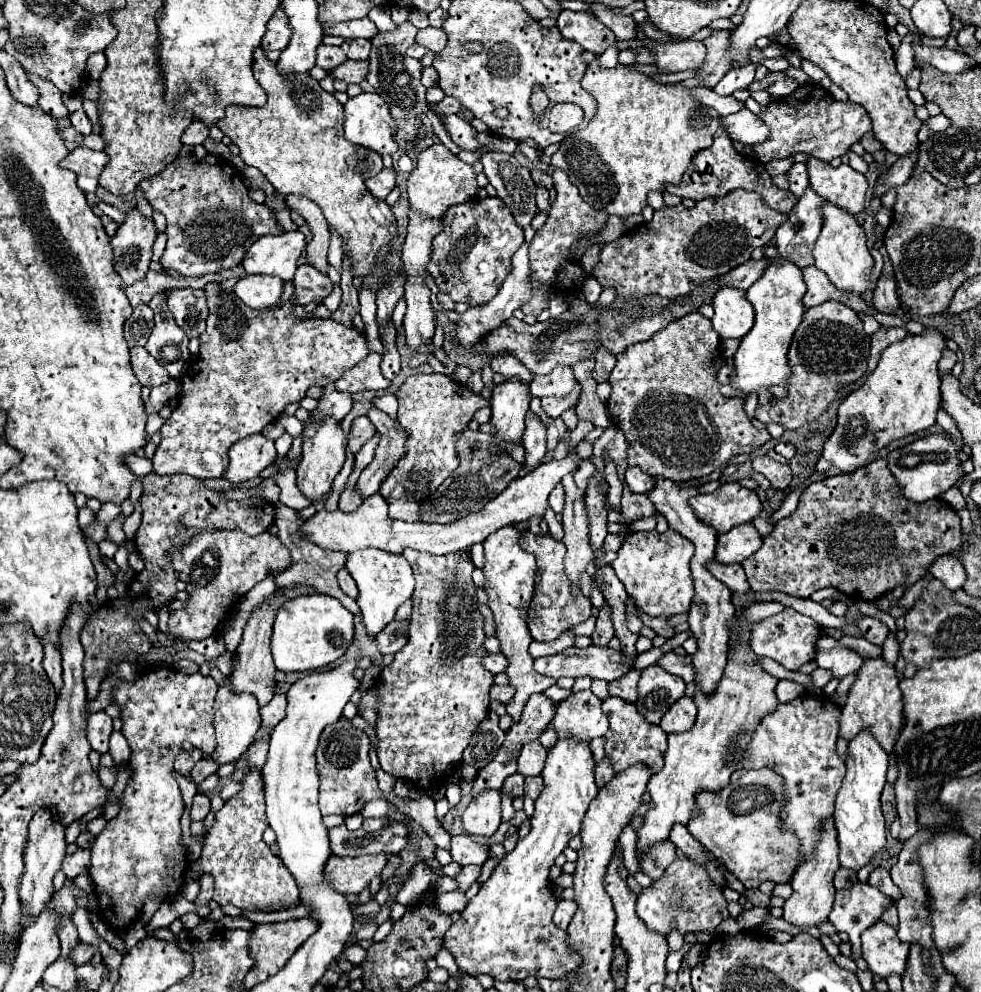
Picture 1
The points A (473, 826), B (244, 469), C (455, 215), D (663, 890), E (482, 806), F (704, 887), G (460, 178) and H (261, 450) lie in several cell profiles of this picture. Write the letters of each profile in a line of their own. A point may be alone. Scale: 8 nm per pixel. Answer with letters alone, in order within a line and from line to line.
A E
B H
C
D F
G

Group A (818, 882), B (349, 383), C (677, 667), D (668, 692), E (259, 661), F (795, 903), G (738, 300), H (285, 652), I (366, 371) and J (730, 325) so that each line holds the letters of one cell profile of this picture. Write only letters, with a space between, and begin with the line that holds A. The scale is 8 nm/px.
A F
B I
C
D
E
G J
H

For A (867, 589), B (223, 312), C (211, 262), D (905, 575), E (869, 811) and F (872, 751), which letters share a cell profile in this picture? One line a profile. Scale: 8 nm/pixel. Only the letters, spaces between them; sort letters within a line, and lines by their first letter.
A D
B
C
E F

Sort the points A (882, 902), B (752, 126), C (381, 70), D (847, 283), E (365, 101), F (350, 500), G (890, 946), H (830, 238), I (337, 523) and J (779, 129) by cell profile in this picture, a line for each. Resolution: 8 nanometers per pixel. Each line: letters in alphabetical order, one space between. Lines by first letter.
A
B
C
D H
E
F
G
I
J

